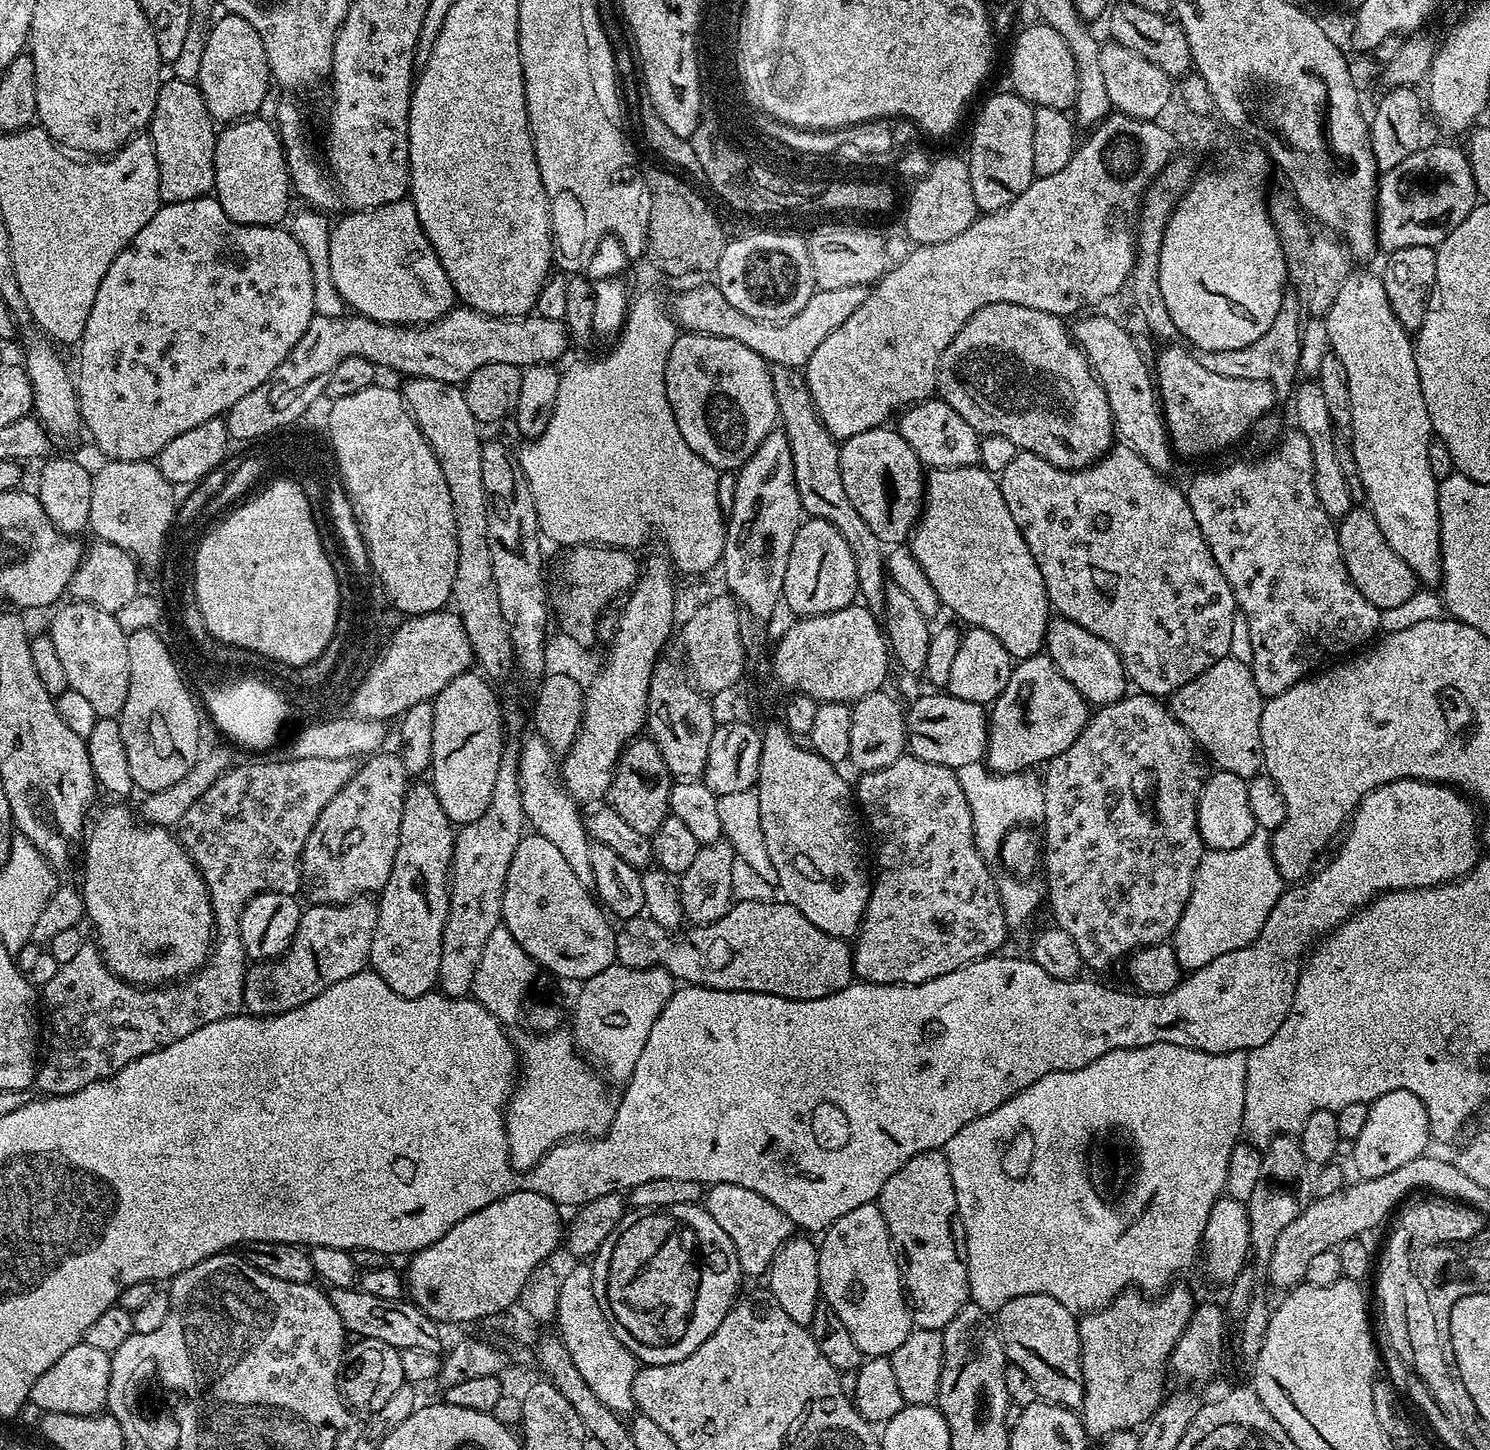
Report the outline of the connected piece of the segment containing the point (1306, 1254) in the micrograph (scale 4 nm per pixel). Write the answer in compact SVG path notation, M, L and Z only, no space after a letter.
M1430 1155L1411 1159L1397 1170L1369 1180L1357 1179L1357 1184L1345 1183L1334 1194L1326 1194L1313 1199L1296 1218L1278 1235L1273 1256L1268 1264L1266 1280L1276 1288L1291 1290L1305 1279L1312 1260L1319 1258L1323 1252L1335 1249L1342 1242L1363 1237L1363 1232L1378 1227L1399 1207L1399 1204L1412 1193L1411 1190L1426 1188L1435 1195L1452 1194L1452 1198L1460 1200L1464 1192L1471 1188L1472 1177L1462 1173L1455 1163L1446 1163Z

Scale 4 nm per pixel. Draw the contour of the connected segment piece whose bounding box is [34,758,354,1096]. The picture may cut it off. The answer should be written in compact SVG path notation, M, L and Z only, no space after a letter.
M281 758L281 760L268 760L265 764L239 764L237 763L229 768L227 772L224 772L222 778L218 778L218 782L214 782L214 786L210 786L210 790L206 790L206 794L202 794L202 798L195 800L190 806L190 810L186 810L186 814L182 814L178 825L180 844L190 853L192 860L196 863L196 868L206 882L210 902L212 903L212 913L216 919L214 943L212 951L208 954L207 962L197 972L179 982L163 986L137 986L127 984L125 980L119 980L104 964L104 957L100 955L100 949L96 947L95 943L85 942L82 950L78 950L78 955L70 958L70 962L62 964L58 974L54 974L54 978L50 978L50 982L43 985L42 988L42 1016L43 1019L44 1016L48 1019L48 1041L45 1044L43 1041L42 1044L42 1059L39 1061L36 1070L34 1084L37 1089L41 1088L41 1093L44 1096L74 1094L86 1086L90 1086L99 1080L105 1080L108 1076L113 1076L115 1072L122 1070L124 1066L138 1058L142 1058L151 1052L157 1052L159 1048L170 1046L174 1042L178 1042L178 1038L186 1038L186 1034L190 1034L210 1022L218 1022L222 1018L241 1015L244 1008L244 979L250 967L250 957L244 951L242 938L240 937L240 919L244 913L244 908L255 896L263 892L277 892L287 896L296 896L301 891L300 855L306 846L306 838L310 838L310 830L314 830L314 822L318 822L318 814L322 814L322 810L326 810L330 798L334 798L334 794L338 794L338 790L342 790L342 786L346 786L346 782L350 782L354 764L352 760L339 760L338 758L298 758L297 760Z

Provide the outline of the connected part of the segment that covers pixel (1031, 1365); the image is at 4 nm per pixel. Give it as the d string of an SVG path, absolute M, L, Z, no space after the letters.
M1022 1294L1010 1298L994 1313L994 1323L1000 1334L1007 1363L1018 1366L1034 1382L1041 1401L1063 1408L1079 1409L1084 1403L1078 1316L1058 1298L1046 1294Z

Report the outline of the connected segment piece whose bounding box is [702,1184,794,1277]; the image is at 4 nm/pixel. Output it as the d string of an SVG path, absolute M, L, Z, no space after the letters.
M714 1184L703 1193L702 1207L709 1212L726 1230L730 1242L734 1242L734 1250L738 1254L741 1273L745 1277L763 1277L771 1268L778 1250L794 1236L794 1225L774 1202L766 1202L762 1194L754 1194L754 1190L746 1190L746 1186L734 1186L733 1184Z

